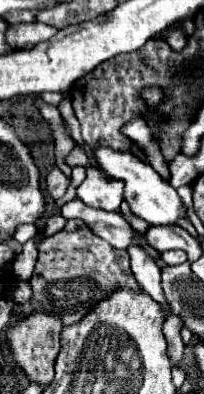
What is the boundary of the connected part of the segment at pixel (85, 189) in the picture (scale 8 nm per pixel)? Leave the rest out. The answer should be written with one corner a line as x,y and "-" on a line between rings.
87,169
87,179
77,187
77,197
91,207
105,211
119,211
123,201
123,183
105,181
95,169

